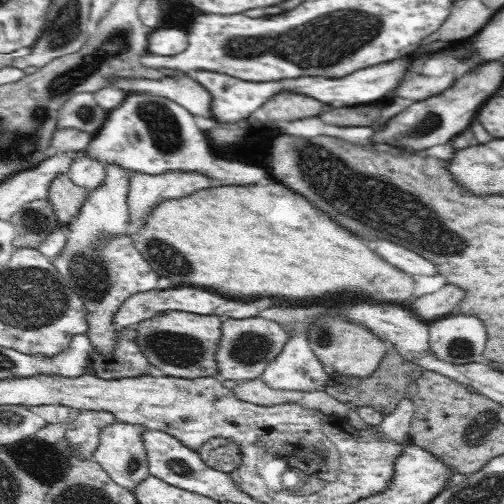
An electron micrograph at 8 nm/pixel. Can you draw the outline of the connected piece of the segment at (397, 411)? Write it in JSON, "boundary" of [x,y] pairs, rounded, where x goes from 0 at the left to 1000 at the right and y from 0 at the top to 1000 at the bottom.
{"boundary":[[[798,788],[774,821],[760,823],[758,835],[746,845],[746,851],[758,855],[758,861],[766,863],[770,871],[798,879],[810,865],[821,817],[817,794]]]}

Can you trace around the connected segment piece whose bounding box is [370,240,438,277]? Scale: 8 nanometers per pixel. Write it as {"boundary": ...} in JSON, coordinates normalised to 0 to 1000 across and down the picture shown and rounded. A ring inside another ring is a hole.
{"boundary":[[[734,476],[734,480],[746,484],[746,488],[736,488],[736,492],[764,520],[810,544],[810,548],[857,550],[869,546],[865,528],[853,516],[831,508],[831,504],[804,488],[790,488],[790,484],[778,484],[778,480],[762,476]]]}

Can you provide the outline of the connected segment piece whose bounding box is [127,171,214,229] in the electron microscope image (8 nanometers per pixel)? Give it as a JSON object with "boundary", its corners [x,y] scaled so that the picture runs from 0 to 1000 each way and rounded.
{"boundary":[[[333,339],[312,347],[268,343],[258,353],[252,397],[262,452],[286,444],[296,419],[317,401],[373,389],[377,381],[413,373],[421,365],[425,357],[413,347],[389,339]]]}

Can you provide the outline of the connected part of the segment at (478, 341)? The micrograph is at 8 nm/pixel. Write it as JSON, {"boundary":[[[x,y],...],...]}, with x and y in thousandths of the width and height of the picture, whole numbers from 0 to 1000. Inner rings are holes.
{"boundary":[[[903,619],[849,645],[853,696],[869,712],[901,722],[956,718],[966,657],[944,625]]]}

